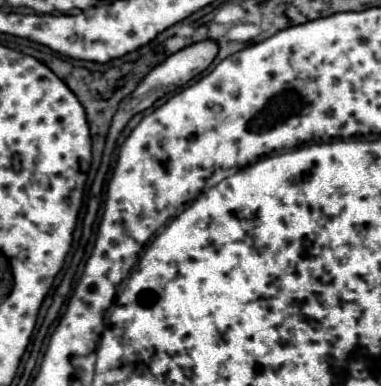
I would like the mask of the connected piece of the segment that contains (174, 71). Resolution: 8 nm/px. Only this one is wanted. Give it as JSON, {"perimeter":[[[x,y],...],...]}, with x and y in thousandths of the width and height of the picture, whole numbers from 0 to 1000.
{"perimeter":[[[533,104],[533,109],[501,114],[501,119],[480,124],[480,130],[470,130],[465,140],[444,145],[444,150],[438,150],[433,161],[423,161],[417,171],[407,171],[407,176],[402,176],[402,181],[396,181],[396,187],[365,212],[365,223],[349,233],[349,244],[339,244],[339,254],[323,254],[323,259],[318,259],[318,275],[312,275],[312,285],[302,290],[297,316],[291,316],[291,332],[286,332],[286,347],[281,347],[281,373],[276,373],[276,394],[270,394],[265,435],[260,435],[260,446],[255,446],[249,466],[244,466],[244,503],[249,503],[249,508],[265,497],[265,482],[270,482],[276,451],[281,451],[281,440],[286,440],[291,394],[297,394],[297,383],[302,383],[302,363],[312,358],[318,337],[328,332],[328,321],[333,321],[354,295],[365,295],[365,290],[396,280],[396,275],[407,269],[407,259],[417,259],[423,249],[433,249],[433,244],[444,244],[444,238],[454,238],[454,233],[486,223],[501,202],[512,202],[517,192],[528,192],[533,181],[543,181],[564,145],[570,145],[570,114],[564,114],[564,109],[554,109],[554,104]]]}

